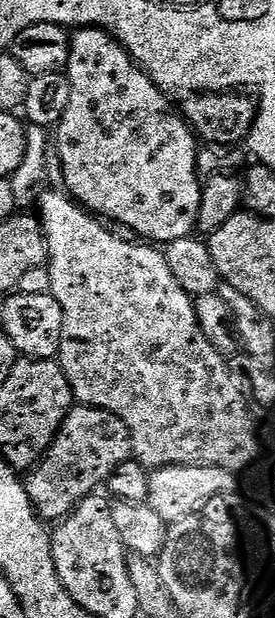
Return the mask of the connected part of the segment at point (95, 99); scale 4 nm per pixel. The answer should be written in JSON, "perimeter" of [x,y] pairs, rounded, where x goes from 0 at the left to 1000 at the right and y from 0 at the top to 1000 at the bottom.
{"perimeter":[[[295,44],[262,55],[258,89],[244,107],[251,133],[258,134],[258,160],[244,165],[244,180],[229,180],[229,193],[200,206],[207,215],[207,254],[222,259],[222,286],[236,291],[233,304],[284,332],[320,343],[378,354],[385,359],[429,358],[458,364],[502,385],[542,393],[611,393],[636,387],[691,382],[716,371],[716,350],[731,327],[731,303],[738,286],[716,282],[716,235],[724,223],[687,206],[655,181],[629,178],[629,170],[611,163],[604,146],[571,142],[567,134],[527,120],[527,113],[487,99],[484,91],[455,81],[455,74],[385,47],[349,44]]]}

